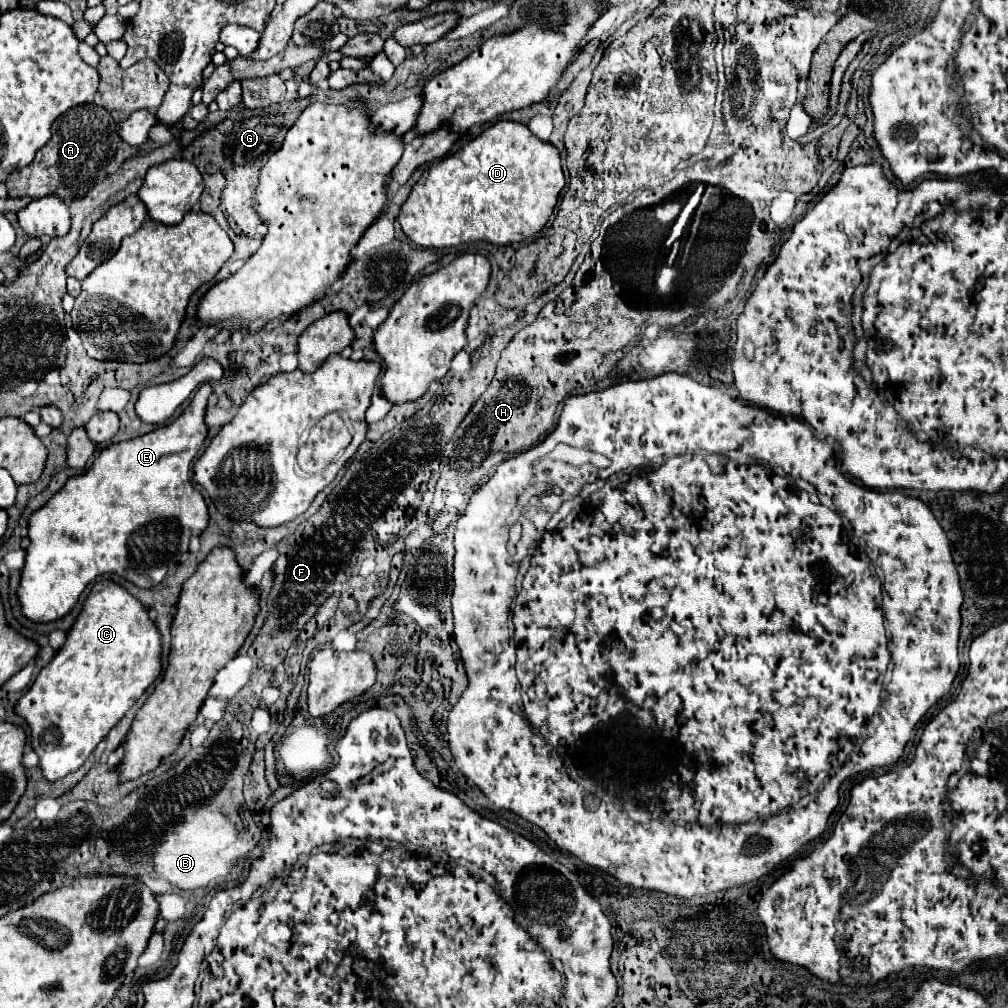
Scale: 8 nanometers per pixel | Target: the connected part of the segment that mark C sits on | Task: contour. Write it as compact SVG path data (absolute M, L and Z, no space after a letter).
M107 579L95 583L93 589L91 589L91 593L87 595L87 599L85 599L85 603L83 603L83 609L81 609L81 613L79 613L75 625L67 631L67 639L65 639L63 647L57 651L57 655L53 657L53 661L51 661L45 669L41 669L41 673L37 675L37 679L35 679L35 683L29 687L29 691L15 703L15 713L17 713L19 717L23 717L25 723L31 727L31 737L29 737L29 739L31 739L33 751L39 755L39 767L41 767L41 771L43 771L43 777L45 777L47 781L57 781L57 779L65 777L67 773L79 769L79 767L87 761L87 757L93 753L93 749L95 749L95 747L107 737L107 733L117 725L117 721L131 709L131 705L145 693L145 689L159 677L159 673L161 673L161 635L159 635L155 623L149 619L149 611L147 611L133 595L129 595L121 585L117 585L117 583L113 583L113 581L107 581Z

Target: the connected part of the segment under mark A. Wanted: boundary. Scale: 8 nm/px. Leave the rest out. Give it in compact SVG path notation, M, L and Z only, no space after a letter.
M93 103L77 105L57 117L51 125L51 133L53 137L37 151L35 159L27 167L13 173L13 177L5 183L9 197L43 197L45 193L57 193L65 201L83 197L105 175L105 167L113 159L117 143L121 141L117 123L109 111Z

